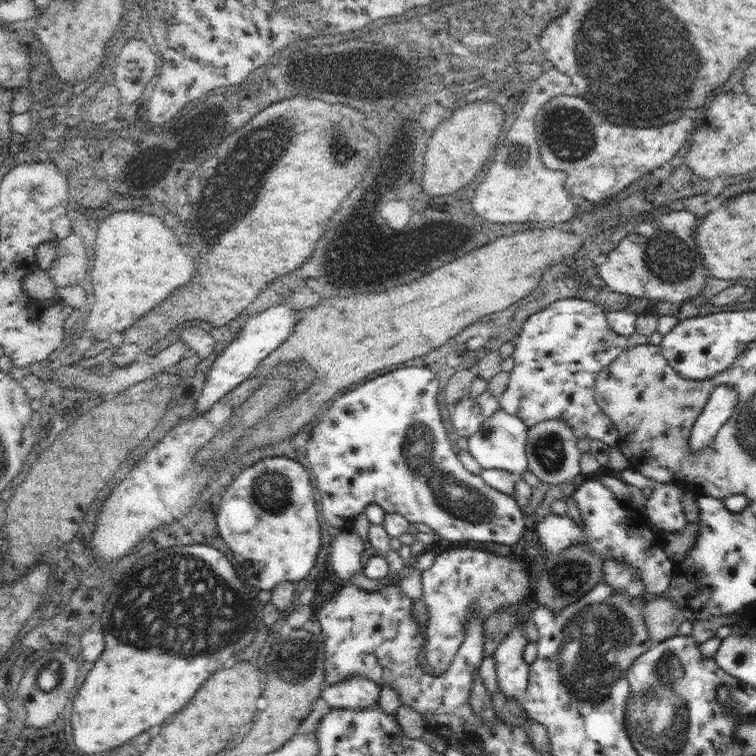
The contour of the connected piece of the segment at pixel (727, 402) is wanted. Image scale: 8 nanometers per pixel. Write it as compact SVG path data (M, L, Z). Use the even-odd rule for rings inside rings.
M722 384L712 390L704 410L696 419L690 433L688 445L692 454L700 453L712 445L718 429L736 409L736 403L738 403L738 392L732 386Z

